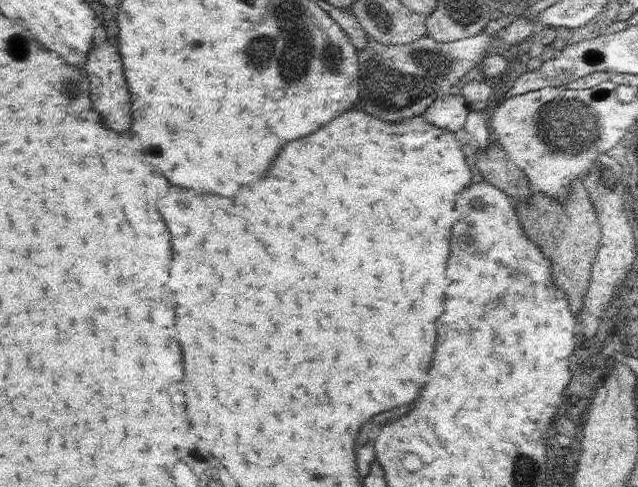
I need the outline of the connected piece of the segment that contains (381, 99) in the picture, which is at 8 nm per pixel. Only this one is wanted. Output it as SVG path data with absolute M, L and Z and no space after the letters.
M482 31L473 37L466 37L448 43L438 42L427 35L411 42L410 44L384 45L367 36L367 47L358 53L359 60L359 98L360 106L388 122L396 122L401 118L418 116L438 98L448 95L456 85L460 85L464 76L480 66L486 57L486 48L492 44L493 39L499 34L487 35Z

